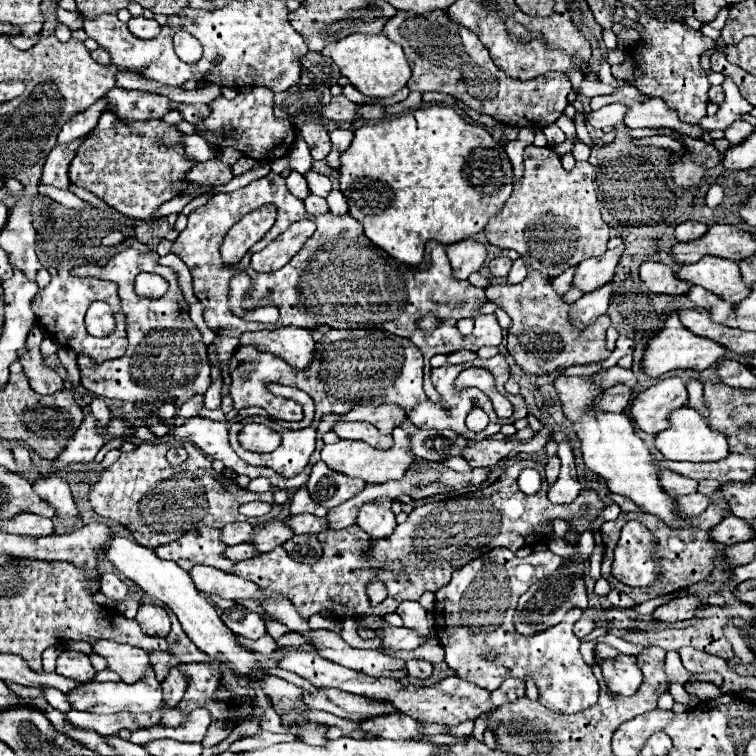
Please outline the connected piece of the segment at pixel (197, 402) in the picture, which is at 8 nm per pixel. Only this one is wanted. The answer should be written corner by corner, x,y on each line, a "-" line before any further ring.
194,394
194,396
192,396
188,402
184,402
182,408
178,410
178,414
176,414
176,418
174,418
174,424
176,424
176,426
182,426
188,418
196,416
202,406
204,406
204,396
202,396
202,394

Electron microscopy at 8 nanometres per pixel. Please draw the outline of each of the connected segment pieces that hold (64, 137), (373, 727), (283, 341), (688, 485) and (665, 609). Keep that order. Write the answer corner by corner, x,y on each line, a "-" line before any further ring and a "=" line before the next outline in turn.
100,98
88,110
76,114
70,122
66,122
62,132
60,132
60,136
58,136
58,142
60,144
68,144
68,142
74,142
74,140
90,134
94,130
96,122
100,120
102,112
104,112
104,98
=
398,712
398,714
380,714
380,718
368,718
368,722
360,722
364,732
370,732
378,738
412,738
420,734
420,722
=
294,326
246,332
240,336
240,346
256,346
256,350
270,352
298,370
308,368
314,358
314,340
310,330
=
660,470
660,484
664,486
664,490
668,490
668,494
672,494
674,498
676,496
684,496
684,494
692,494
696,492
696,480
690,480
686,476
680,476
680,474
674,474
670,470
=
682,596
682,598
672,598
668,604
662,604
660,608
654,610
652,618
658,622
680,622
680,620
690,620
696,614
696,608
702,606
702,600
696,596

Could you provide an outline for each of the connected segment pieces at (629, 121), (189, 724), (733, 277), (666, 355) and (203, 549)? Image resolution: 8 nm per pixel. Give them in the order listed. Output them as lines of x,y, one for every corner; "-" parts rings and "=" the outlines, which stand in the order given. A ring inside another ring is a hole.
620,84
610,96
594,96
590,100
590,108
598,110
614,102
626,106
626,114
624,114
626,126
664,126
682,132
690,138
700,138
702,134
702,128
698,124
680,122
676,112
670,110
660,98
646,98
630,84
=
204,708
190,712
190,716
176,728
170,726
154,726
148,730
138,730
132,734
134,744
146,744
152,738
172,738
180,742
202,742
206,730
210,726
210,714
=
704,256
696,264
682,266
676,274
676,278
702,286
708,292
724,298
726,302
738,304
748,296
748,286
740,278
740,268
732,260
=
670,314
664,326
648,340
646,352
642,356
642,372
648,374
650,378
660,378
662,374
670,370
694,370
702,372
722,360
726,356
726,348
708,340
708,338
698,338
690,330
686,330
678,318
678,314
=
198,526
196,530
180,536
176,542
162,544
154,552
162,560
172,560
184,570
192,570
196,564
214,566
224,572
230,572
234,568
234,562
226,560
222,556
224,544
220,542
220,530
210,526

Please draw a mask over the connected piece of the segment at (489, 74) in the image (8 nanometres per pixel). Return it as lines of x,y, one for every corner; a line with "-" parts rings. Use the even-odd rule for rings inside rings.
396,12
386,22
382,34
402,46
412,68
408,84
410,90
450,94
468,104
472,110
488,114
506,126
544,128
554,124
568,106
566,98
572,92
572,84
566,74
552,72
534,80
514,80
492,62
480,38
468,28
452,22
446,12

